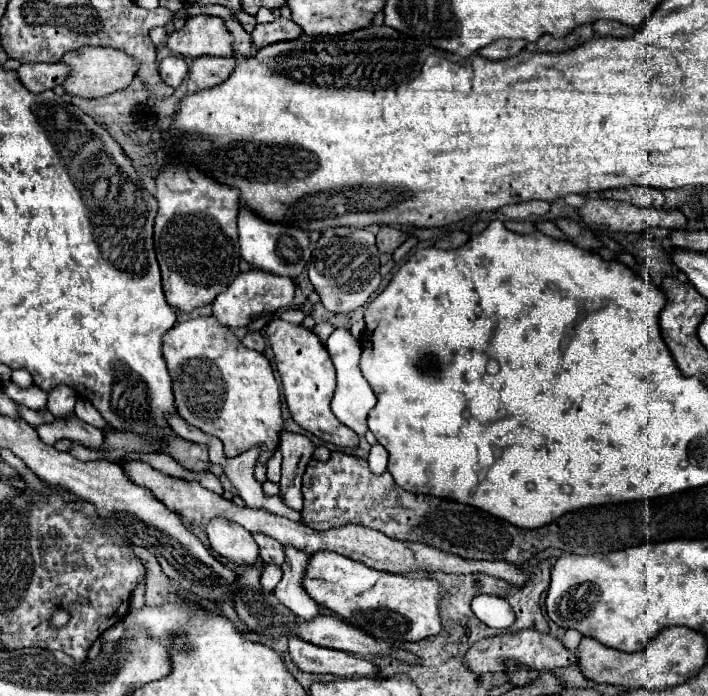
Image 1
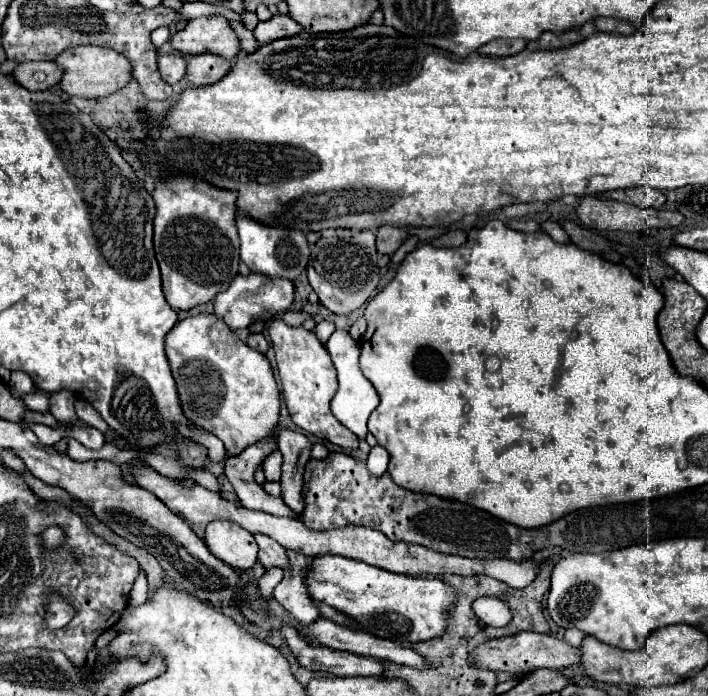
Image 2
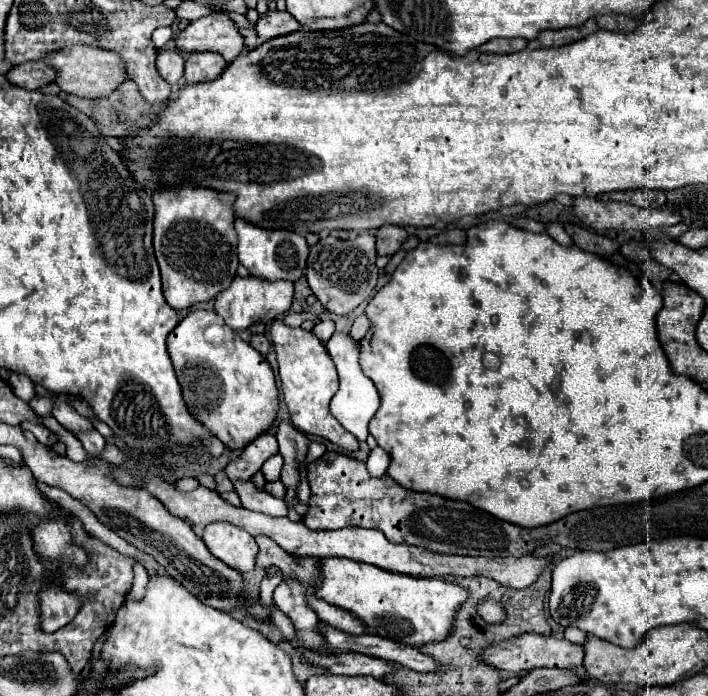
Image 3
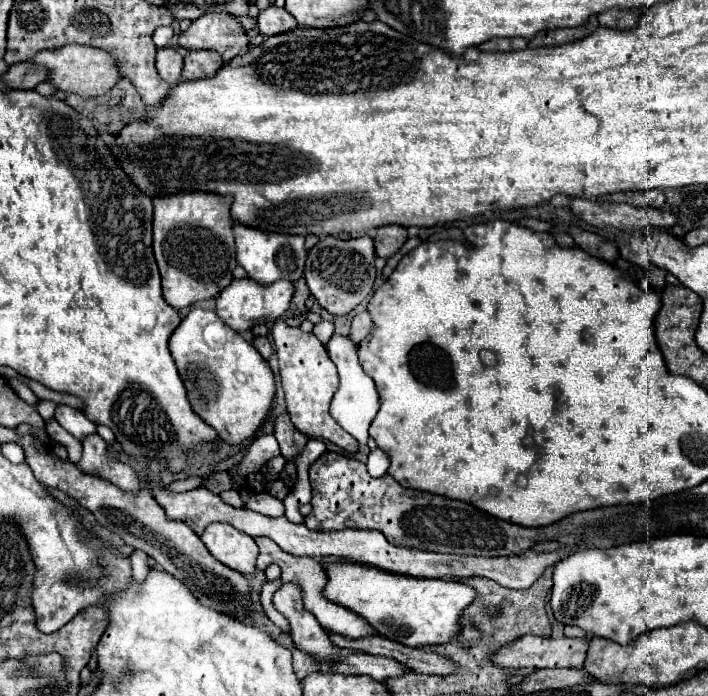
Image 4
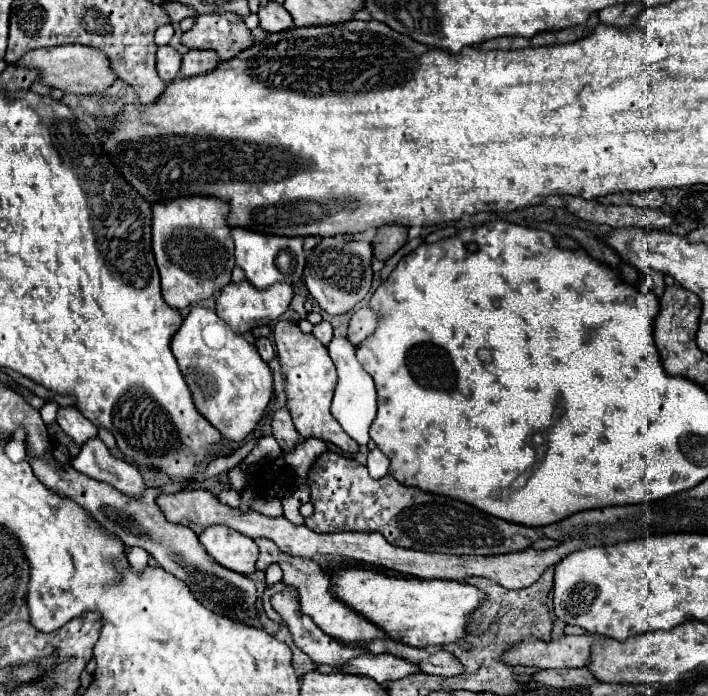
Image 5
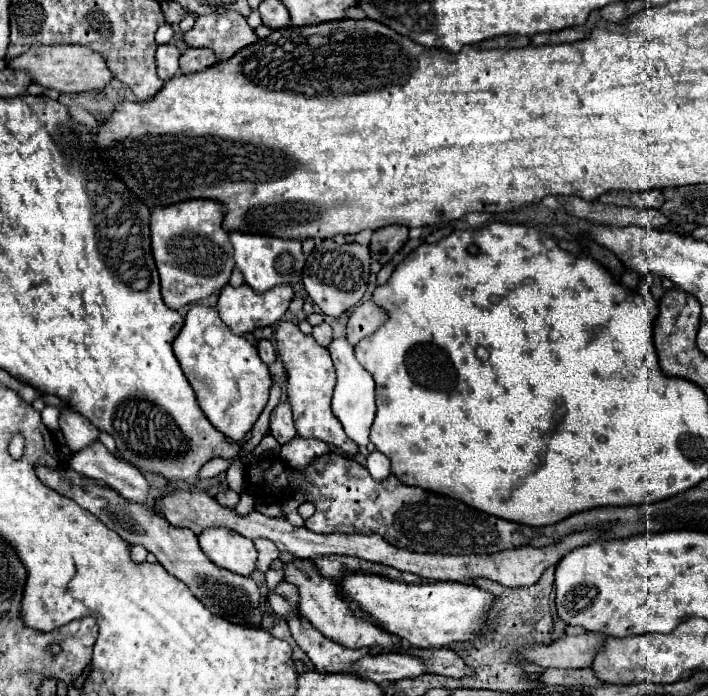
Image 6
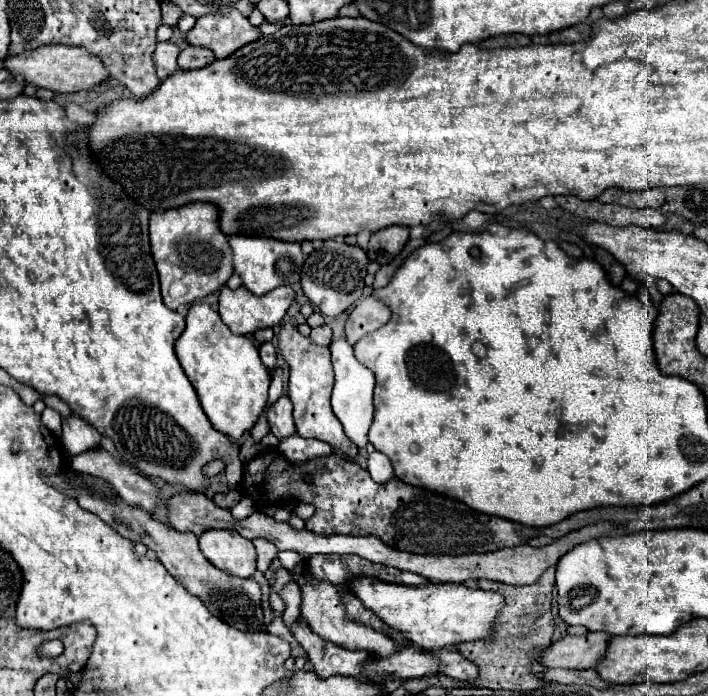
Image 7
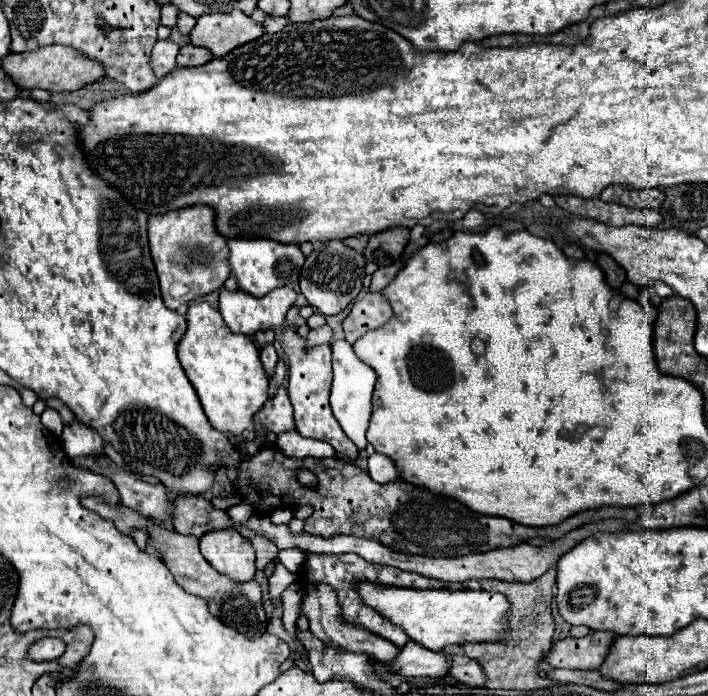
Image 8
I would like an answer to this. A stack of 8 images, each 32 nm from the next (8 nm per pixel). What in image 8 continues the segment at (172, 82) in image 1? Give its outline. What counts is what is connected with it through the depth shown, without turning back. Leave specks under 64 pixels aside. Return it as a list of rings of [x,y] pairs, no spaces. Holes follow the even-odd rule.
[[[158,40],[154,50],[152,50],[152,68],[156,78],[164,78],[176,68],[176,56],[178,56],[180,46],[170,40]]]

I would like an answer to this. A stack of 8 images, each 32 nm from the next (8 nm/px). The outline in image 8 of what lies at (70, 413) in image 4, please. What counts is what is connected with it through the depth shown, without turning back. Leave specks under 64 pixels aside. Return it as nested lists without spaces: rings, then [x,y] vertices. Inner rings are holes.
[[[74,420],[72,424],[64,424],[62,446],[70,458],[98,456],[104,452],[100,434],[94,428],[86,428],[86,424],[82,424],[80,420]]]

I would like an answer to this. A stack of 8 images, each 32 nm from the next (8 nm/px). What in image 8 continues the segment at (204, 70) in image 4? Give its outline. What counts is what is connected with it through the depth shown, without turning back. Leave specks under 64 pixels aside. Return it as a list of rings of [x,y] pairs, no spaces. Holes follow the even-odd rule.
[[[186,44],[180,54],[178,54],[178,66],[180,68],[194,68],[194,66],[204,66],[206,62],[210,62],[214,56],[208,48],[200,48],[200,46],[192,46]]]

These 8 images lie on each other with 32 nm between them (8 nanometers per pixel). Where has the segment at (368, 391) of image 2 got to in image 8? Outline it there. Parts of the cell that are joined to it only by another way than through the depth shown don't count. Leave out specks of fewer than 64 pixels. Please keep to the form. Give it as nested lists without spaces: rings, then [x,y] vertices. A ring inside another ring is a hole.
[[[346,340],[332,342],[332,366],[334,366],[334,382],[332,382],[332,394],[330,394],[330,406],[340,422],[344,434],[362,450],[366,448],[366,430],[372,416],[372,392],[376,384],[376,374],[372,368],[364,366],[362,360],[354,354],[352,346]]]

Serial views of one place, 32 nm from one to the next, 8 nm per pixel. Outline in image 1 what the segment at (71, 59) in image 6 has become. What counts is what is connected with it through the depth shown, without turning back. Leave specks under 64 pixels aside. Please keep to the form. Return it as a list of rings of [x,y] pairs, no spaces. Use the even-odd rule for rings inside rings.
[[[92,46],[80,48],[76,52],[64,54],[62,62],[72,68],[70,78],[64,82],[64,90],[72,96],[82,96],[82,98],[100,98],[124,90],[130,86],[130,82],[138,72],[138,60],[134,56],[128,56],[112,48],[92,48]]]

